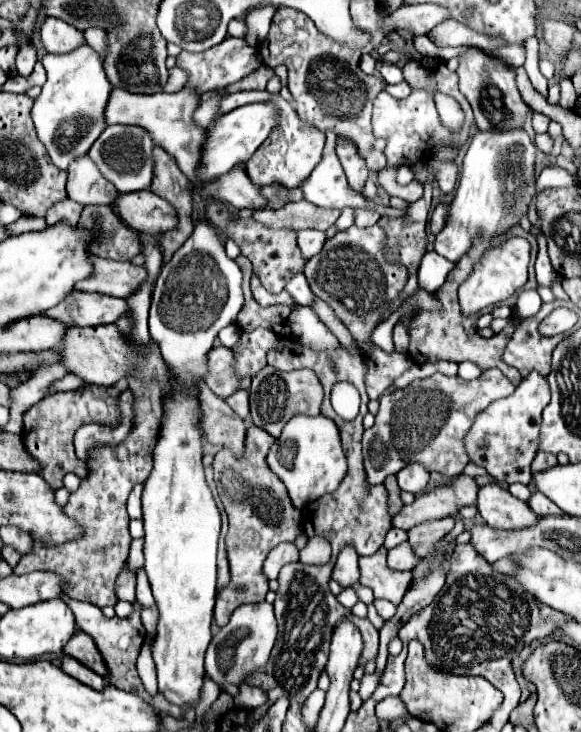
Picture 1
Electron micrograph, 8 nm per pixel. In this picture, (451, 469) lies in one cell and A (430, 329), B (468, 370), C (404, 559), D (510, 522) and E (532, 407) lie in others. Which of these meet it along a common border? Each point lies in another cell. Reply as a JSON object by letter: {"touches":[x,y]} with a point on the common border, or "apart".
{"A":{"touches":[503,374]},"B":{"touches":[470,379]},"C":"apart","D":"apart","E":{"touches":[474,420]}}

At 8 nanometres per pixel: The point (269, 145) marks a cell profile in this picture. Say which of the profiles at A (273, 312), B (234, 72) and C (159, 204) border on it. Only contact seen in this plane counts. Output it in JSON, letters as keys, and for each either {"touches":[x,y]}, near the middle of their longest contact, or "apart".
{"A":"apart","B":"apart","C":"apart"}

